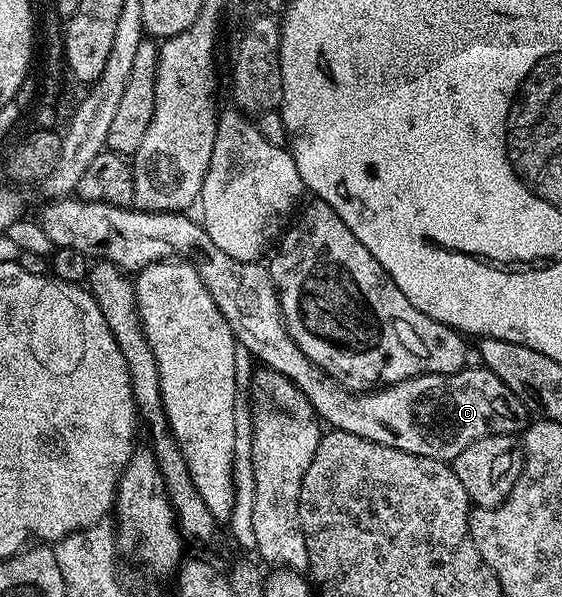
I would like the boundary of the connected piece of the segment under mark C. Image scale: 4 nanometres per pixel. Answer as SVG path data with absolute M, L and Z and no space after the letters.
M50 198L45 201L42 213L36 216L38 225L48 234L51 245L55 249L67 248L80 250L88 258L98 262L115 264L127 274L137 274L143 268L158 260L173 260L175 258L186 261L200 274L208 294L212 294L212 302L224 314L228 326L232 330L235 341L242 344L255 356L259 365L265 366L284 374L306 396L306 400L314 407L314 414L323 425L331 429L356 434L365 440L371 440L384 446L392 446L392 450L404 450L408 454L416 454L424 458L436 458L452 462L460 454L460 450L468 450L472 442L480 438L488 438L496 434L513 436L521 433L527 427L526 408L523 397L518 396L492 370L481 366L467 366L453 376L444 374L424 374L401 380L395 384L388 384L368 392L352 392L339 384L332 376L328 376L320 366L316 366L296 346L296 342L288 334L286 323L282 317L282 307L276 286L270 277L269 267L262 262L240 262L224 254L212 238L208 238L205 228L197 219L194 220L186 212L143 212L141 208L121 208L115 204L92 202L77 198Z

